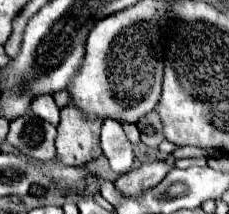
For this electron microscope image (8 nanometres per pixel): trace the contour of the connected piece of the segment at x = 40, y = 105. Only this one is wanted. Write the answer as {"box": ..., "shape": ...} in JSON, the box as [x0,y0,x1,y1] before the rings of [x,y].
{"box":[30,96,60,126],"shape":[[[42,96],[40,100],[34,100],[34,104],[30,106],[30,110],[32,110],[38,118],[42,118],[42,120],[54,124],[54,126],[56,126],[58,120],[60,120],[60,110],[58,110],[58,106],[54,104],[54,98],[52,98],[52,96]]]}

